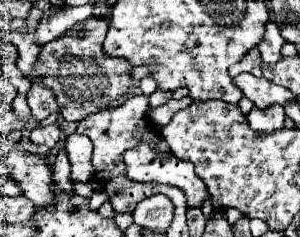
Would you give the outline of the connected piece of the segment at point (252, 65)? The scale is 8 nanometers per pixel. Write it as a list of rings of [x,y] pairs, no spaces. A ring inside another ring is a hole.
[[[257,48],[249,50],[249,52],[243,56],[241,62],[237,62],[237,64],[233,64],[233,66],[229,68],[229,76],[231,76],[231,78],[235,78],[235,76],[239,76],[239,74],[243,74],[243,72],[249,72],[249,74],[253,74],[253,76],[261,76],[261,56],[259,56],[259,50],[257,50]]]

